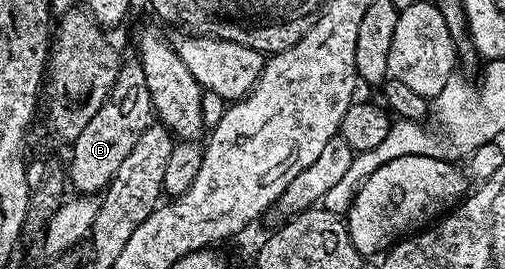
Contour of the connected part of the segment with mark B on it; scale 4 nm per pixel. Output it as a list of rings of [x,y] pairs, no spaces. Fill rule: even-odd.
[[[130,51],[123,56],[118,77],[102,103],[101,109],[93,120],[82,129],[70,151],[72,157],[68,161],[68,181],[79,194],[97,194],[103,192],[116,173],[134,144],[138,142],[145,129],[154,119],[150,89],[147,88],[146,73],[142,70],[141,61],[135,52]]]

